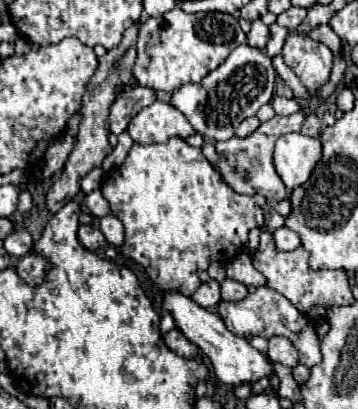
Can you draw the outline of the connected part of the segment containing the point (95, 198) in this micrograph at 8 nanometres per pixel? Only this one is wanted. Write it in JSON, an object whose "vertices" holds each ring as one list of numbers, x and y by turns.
{"vertices":[[93,190,85,196,85,208,97,218,103,218,109,214,109,202,103,198,101,190]]}

